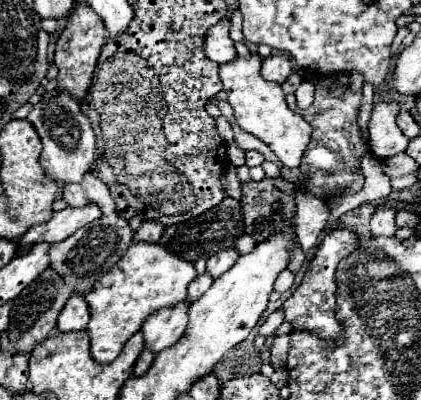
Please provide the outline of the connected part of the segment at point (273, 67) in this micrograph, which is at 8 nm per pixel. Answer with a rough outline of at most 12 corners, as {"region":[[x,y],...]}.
{"region":[[283,54],[263,60],[261,76],[283,84],[293,72],[293,64]]}

